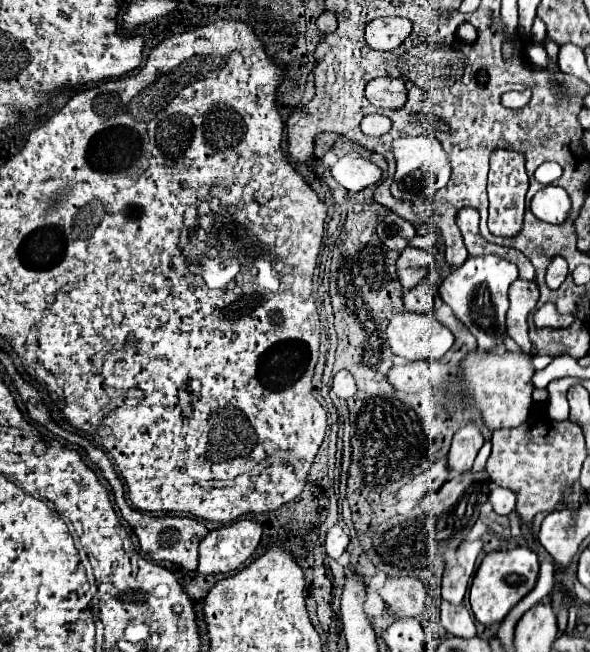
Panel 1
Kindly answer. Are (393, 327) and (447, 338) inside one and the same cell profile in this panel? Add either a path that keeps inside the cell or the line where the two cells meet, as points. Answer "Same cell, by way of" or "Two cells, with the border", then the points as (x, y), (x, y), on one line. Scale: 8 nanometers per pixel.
Same cell, by way of (424, 345)

